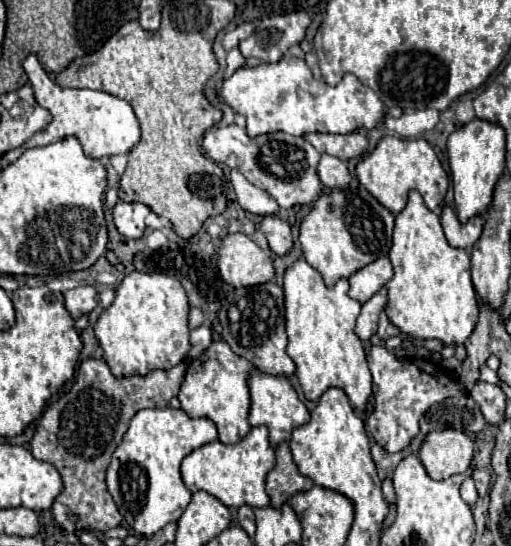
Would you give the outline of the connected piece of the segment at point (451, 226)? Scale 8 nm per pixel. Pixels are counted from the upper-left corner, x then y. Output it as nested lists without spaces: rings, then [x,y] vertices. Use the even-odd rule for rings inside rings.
[[[450,206],[442,208],[442,228],[448,238],[448,242],[456,248],[472,248],[474,242],[480,238],[484,228],[484,218],[474,216],[466,224],[462,224],[456,216],[456,212]]]

